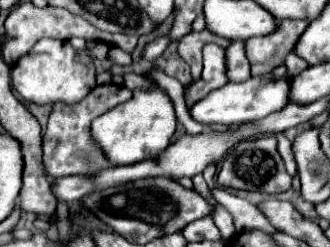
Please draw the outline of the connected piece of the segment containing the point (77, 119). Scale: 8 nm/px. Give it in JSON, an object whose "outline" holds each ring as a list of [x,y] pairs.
{"outline":[[[114,83],[94,87],[84,101],[76,105],[64,105],[56,103],[52,107],[48,129],[44,133],[44,167],[50,177],[68,177],[68,175],[80,175],[80,177],[92,177],[92,173],[100,173],[100,169],[114,167],[102,153],[102,149],[92,141],[90,135],[90,123],[106,113],[108,109],[128,101],[132,97],[132,91],[126,87],[116,87]]]}

